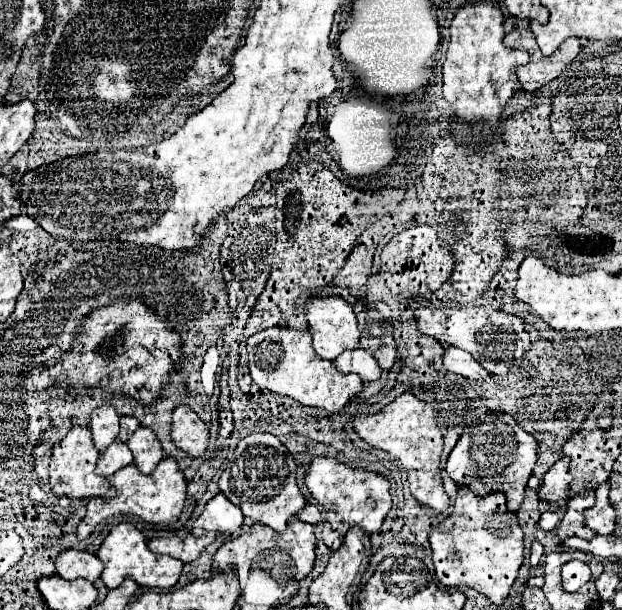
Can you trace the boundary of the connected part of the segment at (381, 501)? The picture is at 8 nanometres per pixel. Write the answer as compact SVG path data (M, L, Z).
M316 457L306 469L304 483L324 513L322 539L332 551L342 545L346 531L354 525L360 525L366 533L380 531L380 525L392 505L390 483L386 477L366 469L344 465L332 457Z

